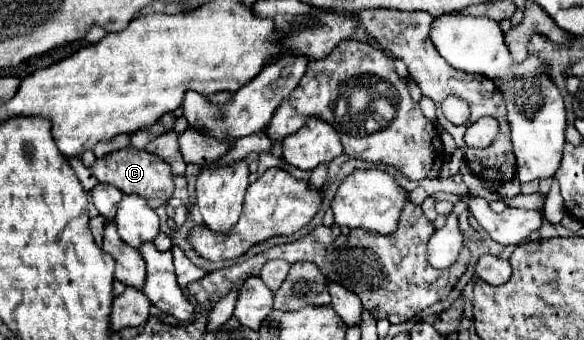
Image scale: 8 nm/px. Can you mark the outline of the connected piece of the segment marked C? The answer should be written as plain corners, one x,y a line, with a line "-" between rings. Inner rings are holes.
133,146
115,150
103,158
97,158
93,164
93,176
103,182
119,188
123,194
139,194
153,210
165,204
173,192
173,174
169,170
169,164
155,158
153,154
145,150
137,150

